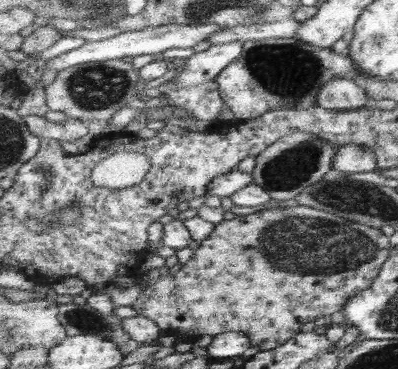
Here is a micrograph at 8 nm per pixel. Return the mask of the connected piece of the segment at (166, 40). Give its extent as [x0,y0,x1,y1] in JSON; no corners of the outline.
[47,23,227,75]

